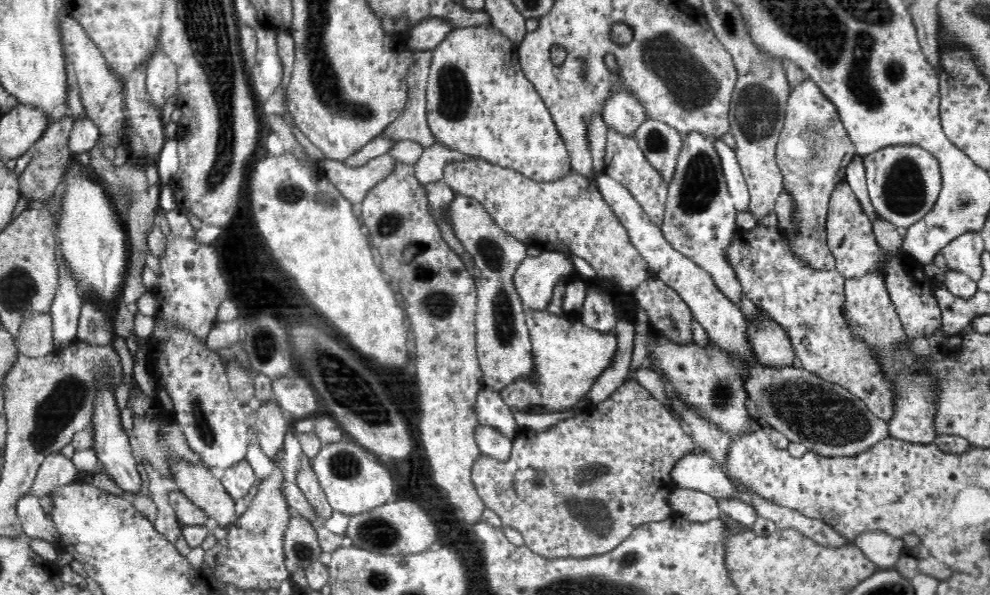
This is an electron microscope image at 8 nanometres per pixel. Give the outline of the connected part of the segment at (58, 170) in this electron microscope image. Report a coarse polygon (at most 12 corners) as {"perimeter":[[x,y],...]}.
{"perimeter":[[66,114],[34,143],[22,195],[47,201],[70,166],[75,119]]}

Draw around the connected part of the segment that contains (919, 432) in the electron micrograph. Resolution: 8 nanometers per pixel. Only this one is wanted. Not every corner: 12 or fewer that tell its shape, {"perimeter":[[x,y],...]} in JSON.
{"perimeter":[[883,276],[845,279],[842,314],[894,381],[889,436],[936,442],[935,378]]}

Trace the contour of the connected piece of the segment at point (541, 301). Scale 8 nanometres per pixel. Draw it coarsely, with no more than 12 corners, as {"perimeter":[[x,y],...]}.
{"perimeter":[[572,255],[524,258],[514,285],[524,306],[546,311],[552,288],[574,272]]}

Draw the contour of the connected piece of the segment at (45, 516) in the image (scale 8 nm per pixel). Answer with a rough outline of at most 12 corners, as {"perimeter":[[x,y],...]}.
{"perimeter":[[38,496],[16,504],[23,534],[57,547],[58,534]]}

